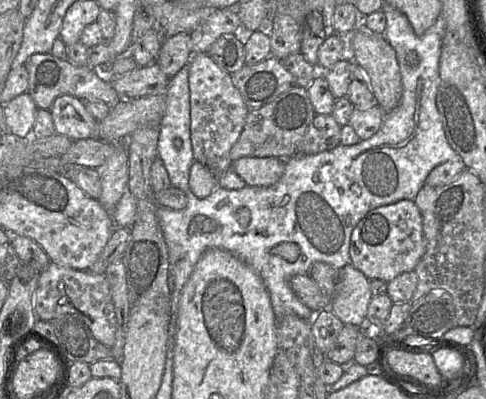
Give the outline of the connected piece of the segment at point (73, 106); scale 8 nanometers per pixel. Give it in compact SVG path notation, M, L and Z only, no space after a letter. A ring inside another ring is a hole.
M62 95L56 98L49 111L57 134L72 140L99 139L99 122L87 110L83 100Z

